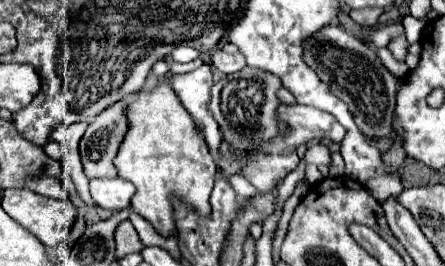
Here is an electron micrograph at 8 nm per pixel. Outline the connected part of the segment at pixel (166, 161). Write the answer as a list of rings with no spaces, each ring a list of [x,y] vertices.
[[[160,84],[150,92],[138,92],[128,104],[128,134],[120,144],[114,166],[118,176],[136,186],[132,210],[146,218],[154,230],[168,238],[176,234],[176,220],[172,212],[172,196],[196,208],[200,216],[210,212],[210,194],[216,179],[216,162],[208,152],[204,138],[196,130],[196,122],[180,104],[178,96],[168,84]]]

